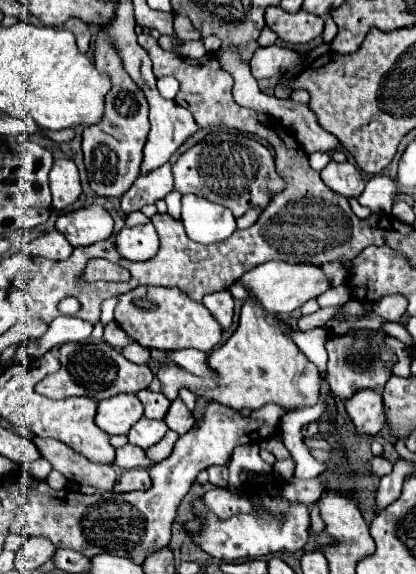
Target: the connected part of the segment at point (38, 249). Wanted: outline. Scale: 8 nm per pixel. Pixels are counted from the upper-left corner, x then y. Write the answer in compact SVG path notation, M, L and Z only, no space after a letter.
M53 230L53 232L47 232L47 234L35 238L33 242L29 242L25 246L25 252L29 256L43 256L49 260L65 260L73 252L73 246L69 246L69 242L65 240L63 234Z

